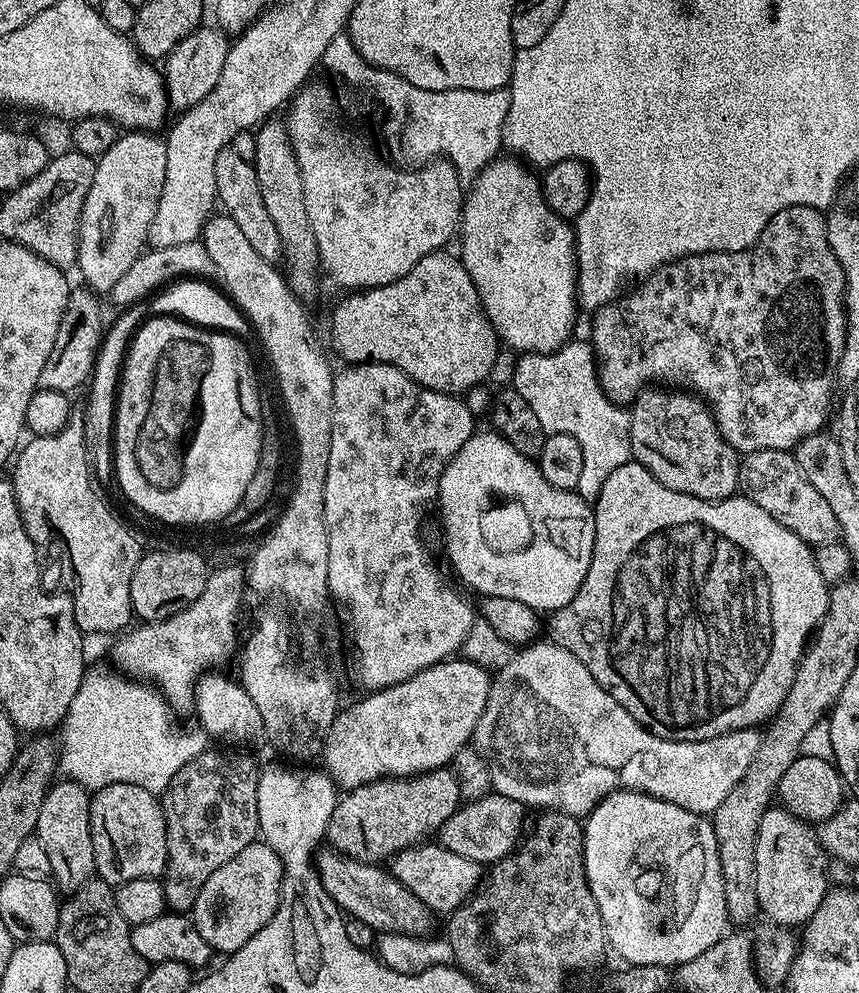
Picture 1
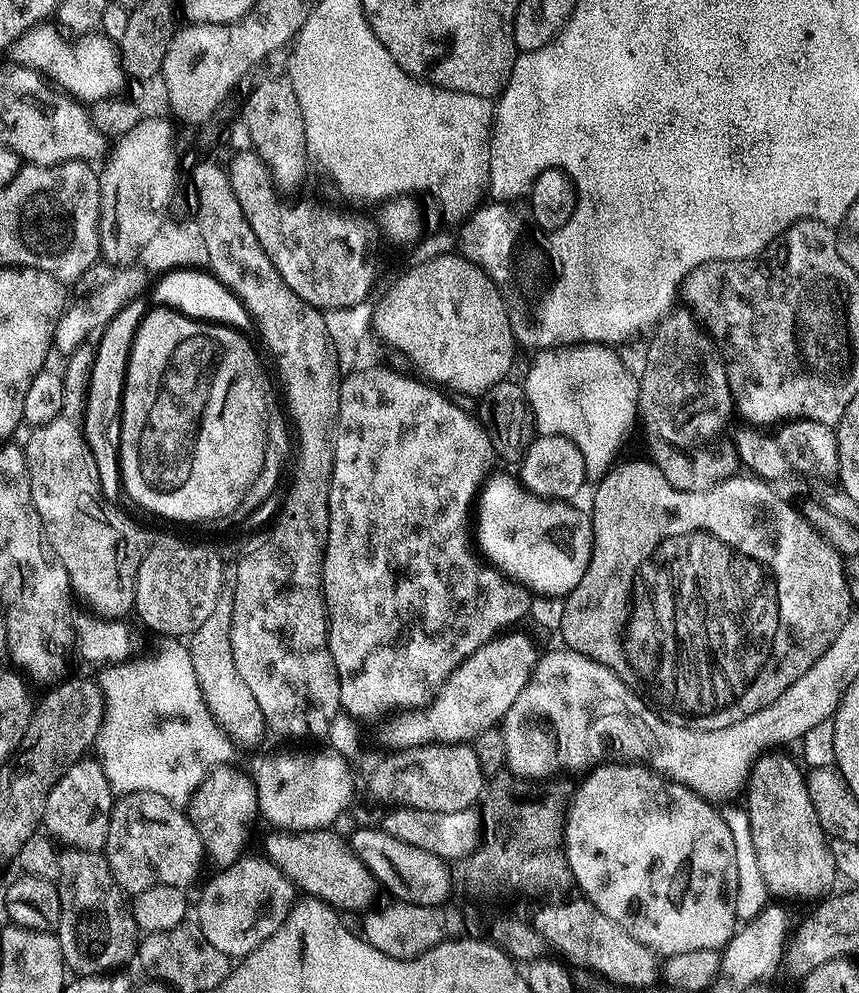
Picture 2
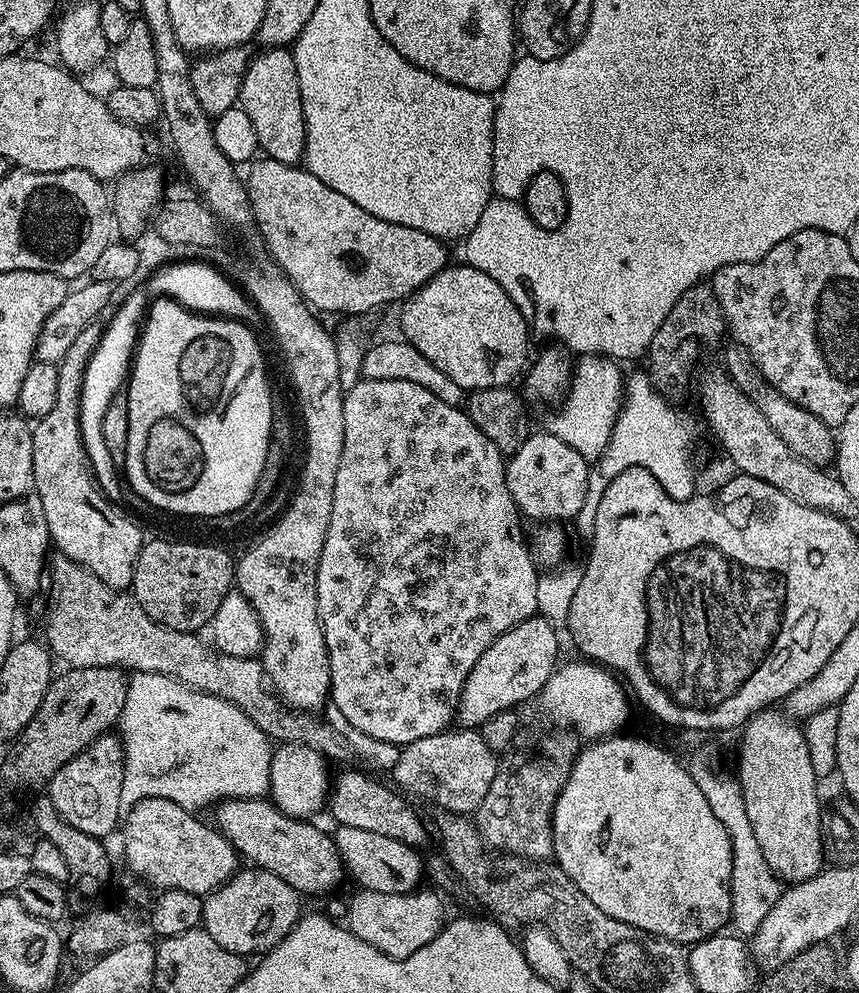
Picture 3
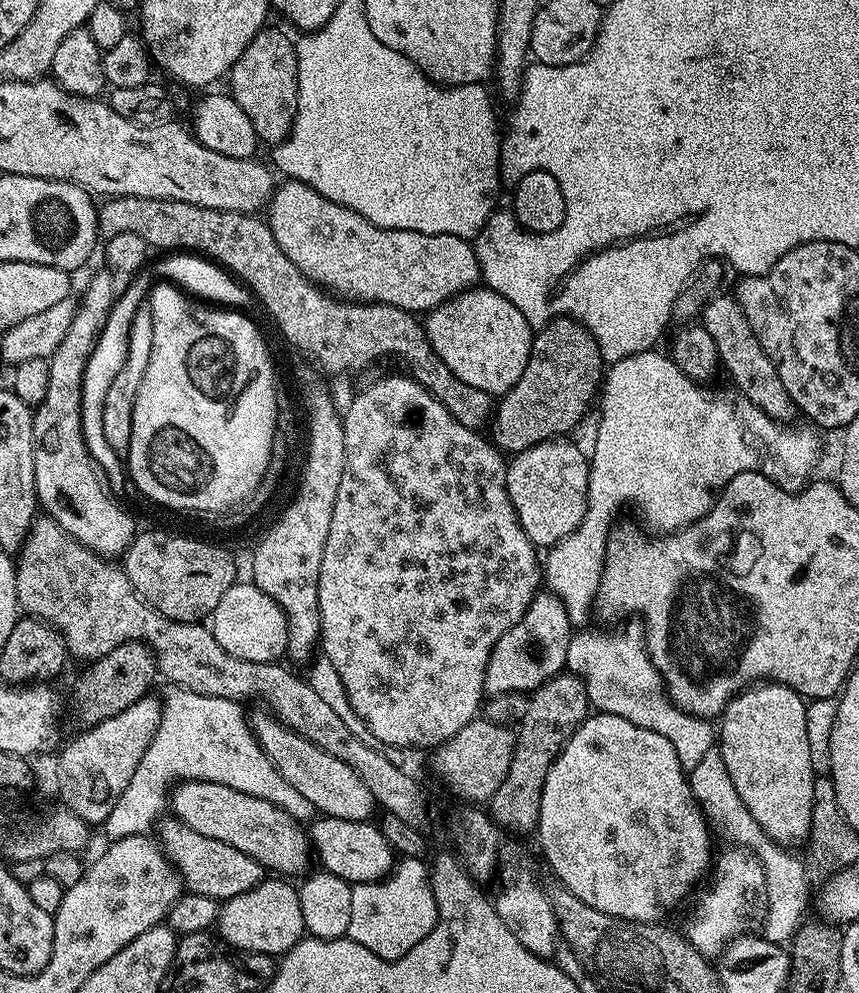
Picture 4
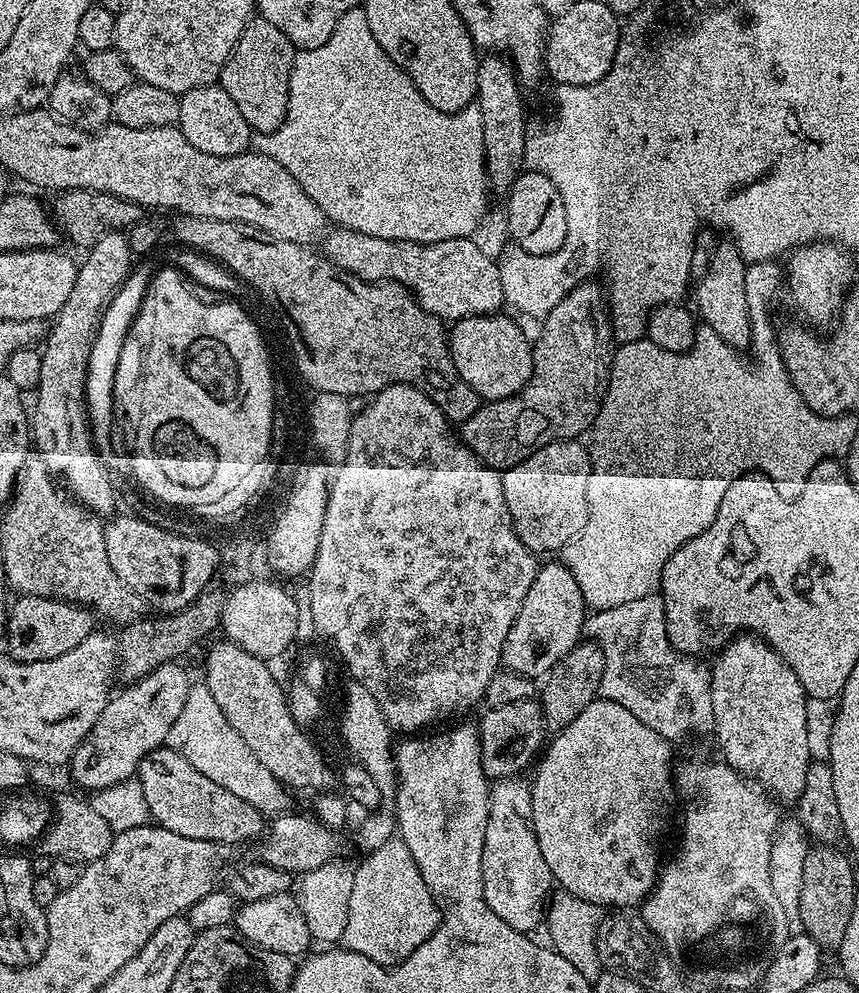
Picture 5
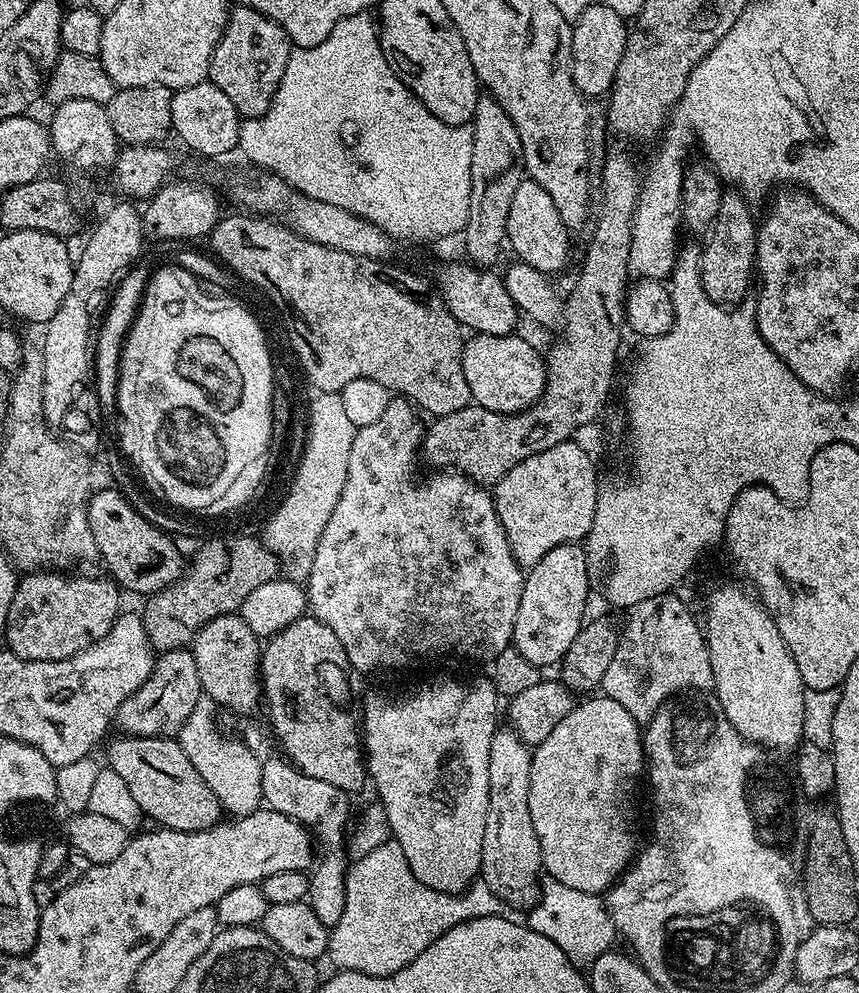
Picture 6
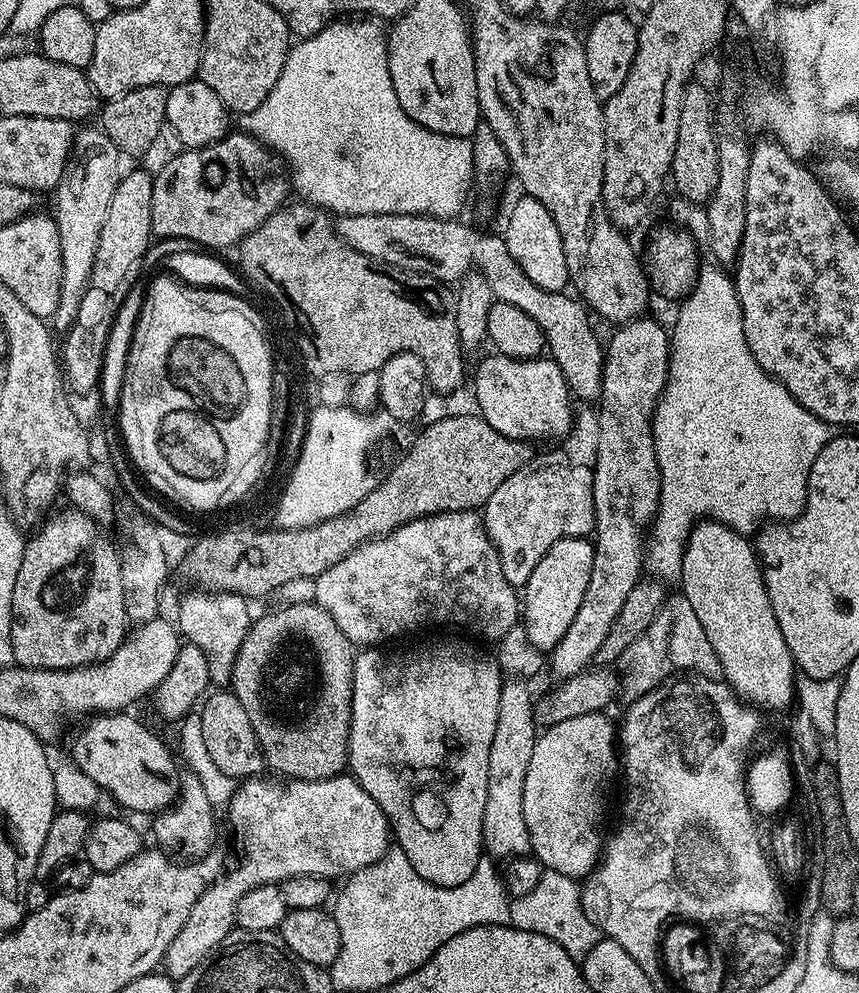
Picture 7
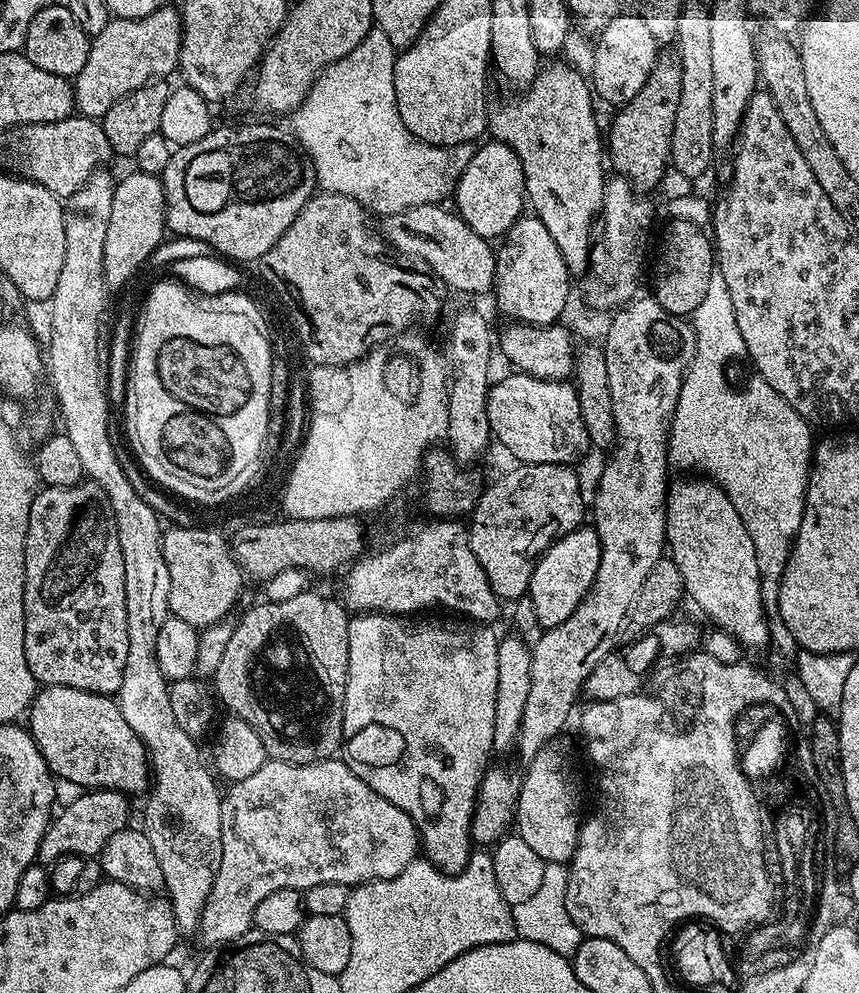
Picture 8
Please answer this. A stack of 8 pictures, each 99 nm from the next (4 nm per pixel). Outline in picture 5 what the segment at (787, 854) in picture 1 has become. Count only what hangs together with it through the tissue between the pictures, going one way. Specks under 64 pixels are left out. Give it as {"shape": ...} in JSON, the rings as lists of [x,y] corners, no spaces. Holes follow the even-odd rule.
{"shape":[[[740,634],[729,640],[720,649],[715,660],[716,665],[711,665],[710,668],[714,737],[720,743],[723,763],[729,764],[735,772],[759,785],[773,801],[781,805],[795,805],[806,783],[810,763],[806,746],[806,702],[809,697],[804,695],[804,687],[802,682],[798,682],[798,674],[794,674],[792,667],[755,634]]]}

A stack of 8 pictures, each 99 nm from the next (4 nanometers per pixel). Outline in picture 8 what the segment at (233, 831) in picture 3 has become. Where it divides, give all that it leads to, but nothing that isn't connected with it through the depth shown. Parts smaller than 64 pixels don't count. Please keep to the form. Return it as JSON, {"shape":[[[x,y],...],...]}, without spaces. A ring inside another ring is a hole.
{"shape":[[[50,684],[41,687],[32,699],[32,707],[26,713],[26,727],[53,777],[66,782],[78,782],[78,786],[85,790],[113,788],[115,792],[133,794],[132,792],[140,791],[143,793],[149,787],[148,751],[138,734],[130,730],[126,718],[122,718],[120,705],[112,696],[99,696],[97,692],[87,692],[70,686]]]}

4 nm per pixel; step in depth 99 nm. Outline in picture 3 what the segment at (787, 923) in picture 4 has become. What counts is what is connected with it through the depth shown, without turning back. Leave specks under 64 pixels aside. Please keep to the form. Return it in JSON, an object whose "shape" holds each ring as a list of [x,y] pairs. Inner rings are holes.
{"shape":[[[702,746],[696,749],[686,767],[691,777],[698,784],[699,790],[706,795],[706,802],[713,811],[718,822],[726,827],[731,837],[732,870],[731,870],[731,918],[730,924],[739,935],[751,936],[761,926],[761,922],[768,916],[775,902],[782,893],[779,877],[770,870],[769,864],[762,856],[754,830],[750,827],[750,820],[746,815],[745,802],[742,799],[739,781],[723,774],[718,766],[719,752],[712,746]]]}

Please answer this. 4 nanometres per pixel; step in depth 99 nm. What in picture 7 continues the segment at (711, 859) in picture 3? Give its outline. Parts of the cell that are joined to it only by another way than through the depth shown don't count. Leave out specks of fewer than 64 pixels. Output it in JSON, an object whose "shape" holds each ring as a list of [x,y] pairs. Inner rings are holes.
{"shape":[[[607,711],[582,714],[578,718],[566,718],[566,722],[558,722],[554,726],[543,729],[534,742],[534,754],[530,754],[530,767],[526,770],[526,786],[522,786],[522,814],[526,814],[526,830],[530,830],[531,855],[540,862],[545,869],[558,871],[559,874],[573,878],[587,877],[600,862],[602,851],[602,836],[600,840],[600,823],[604,820],[604,791],[612,780],[612,775],[618,772],[618,728],[608,717]]]}

